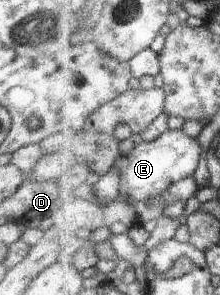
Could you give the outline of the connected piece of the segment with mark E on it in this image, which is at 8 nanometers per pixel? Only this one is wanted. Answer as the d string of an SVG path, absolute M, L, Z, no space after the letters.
M167 130L155 141L143 141L128 153L120 155L116 166L120 171L120 186L125 203L136 208L139 224L163 217L163 207L156 199L174 183L195 175L199 161L203 159L203 149L197 137L189 137L181 130Z

